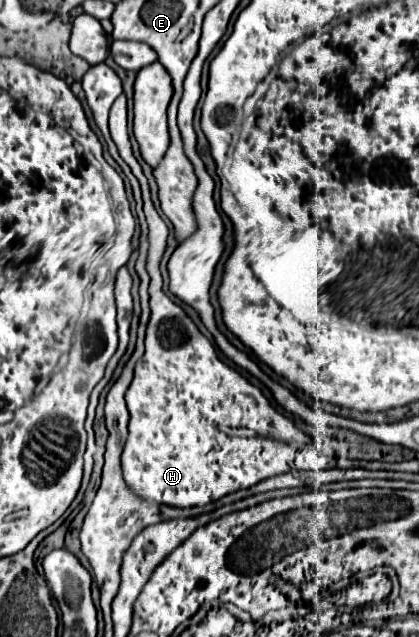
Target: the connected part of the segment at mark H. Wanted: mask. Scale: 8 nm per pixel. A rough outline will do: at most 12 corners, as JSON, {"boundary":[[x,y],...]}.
{"boundary":[[141,184],[151,318],[125,402],[123,476],[205,506],[335,468],[163,294],[169,228]]}

